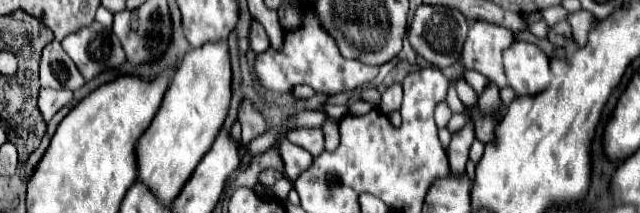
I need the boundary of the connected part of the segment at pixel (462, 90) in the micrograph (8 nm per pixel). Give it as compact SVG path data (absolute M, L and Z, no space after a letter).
M462 77L455 79L455 87L457 95L464 106L474 107L477 105L478 96L472 90L472 87Z

